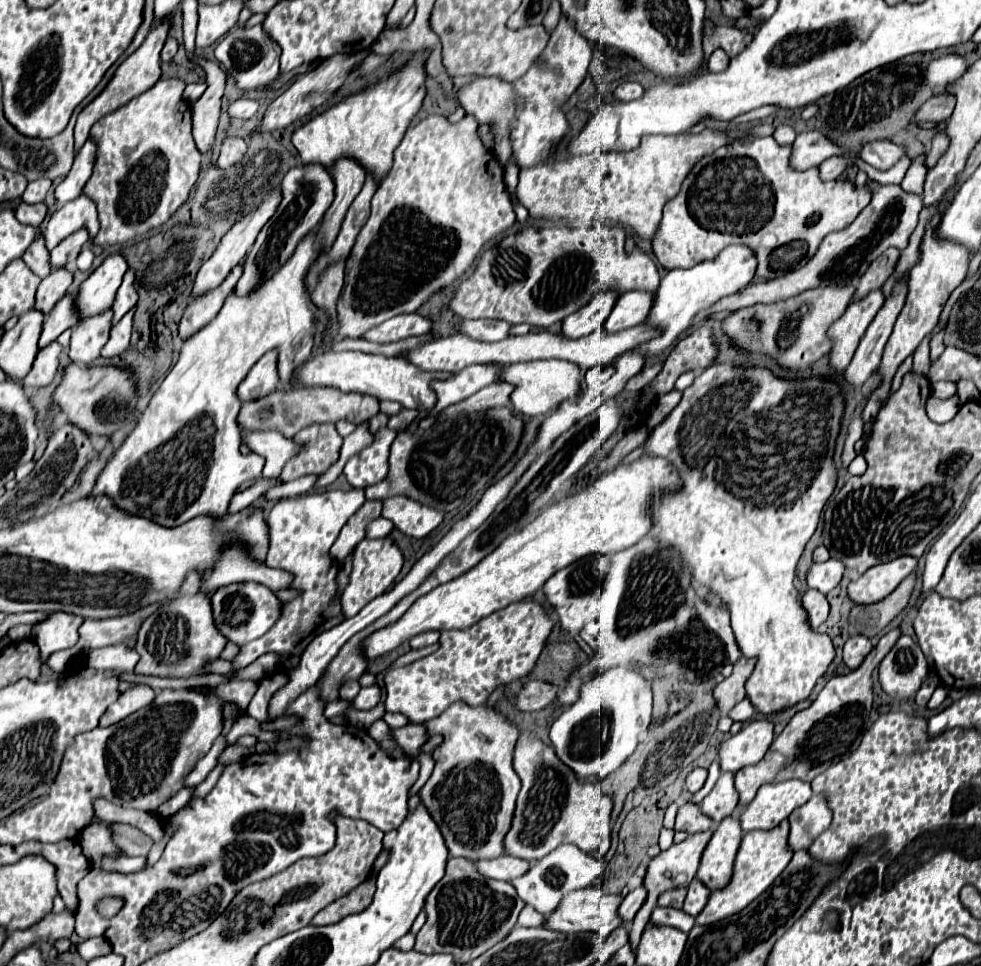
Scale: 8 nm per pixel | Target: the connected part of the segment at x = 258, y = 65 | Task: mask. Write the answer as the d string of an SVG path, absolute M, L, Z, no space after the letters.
M262 26L234 28L216 46L216 58L236 80L240 90L266 90L274 80L280 78L280 48L272 42Z

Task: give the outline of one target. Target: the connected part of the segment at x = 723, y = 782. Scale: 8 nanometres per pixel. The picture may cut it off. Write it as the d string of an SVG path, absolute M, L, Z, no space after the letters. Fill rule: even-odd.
M720 774L712 792L702 800L700 808L714 822L730 816L738 804L738 792L734 790L734 774Z

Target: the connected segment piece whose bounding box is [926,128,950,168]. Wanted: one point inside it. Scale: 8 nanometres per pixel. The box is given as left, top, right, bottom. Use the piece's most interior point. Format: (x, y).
(940, 142)

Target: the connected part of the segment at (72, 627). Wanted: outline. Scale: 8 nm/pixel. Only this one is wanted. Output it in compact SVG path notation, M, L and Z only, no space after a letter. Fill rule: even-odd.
M54 612L48 614L46 620L36 624L32 628L32 638L40 646L42 662L46 658L62 648L72 648L78 644L78 628L82 626L84 618L78 618L76 614L66 614L66 612Z

